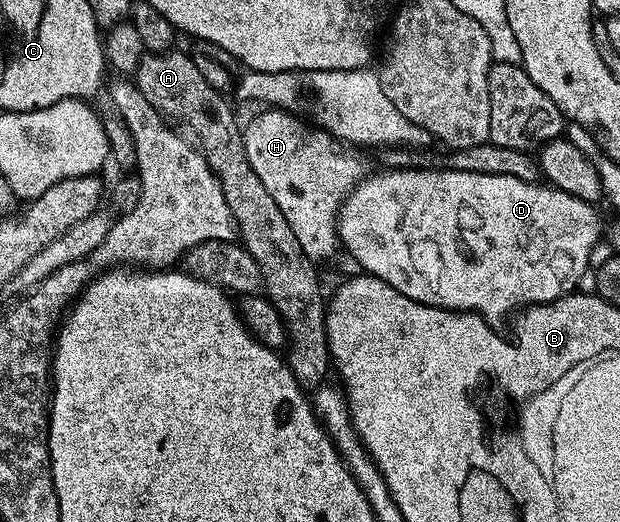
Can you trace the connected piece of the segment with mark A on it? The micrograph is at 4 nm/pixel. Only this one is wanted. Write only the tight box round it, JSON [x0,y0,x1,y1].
[132,48,332,388]

